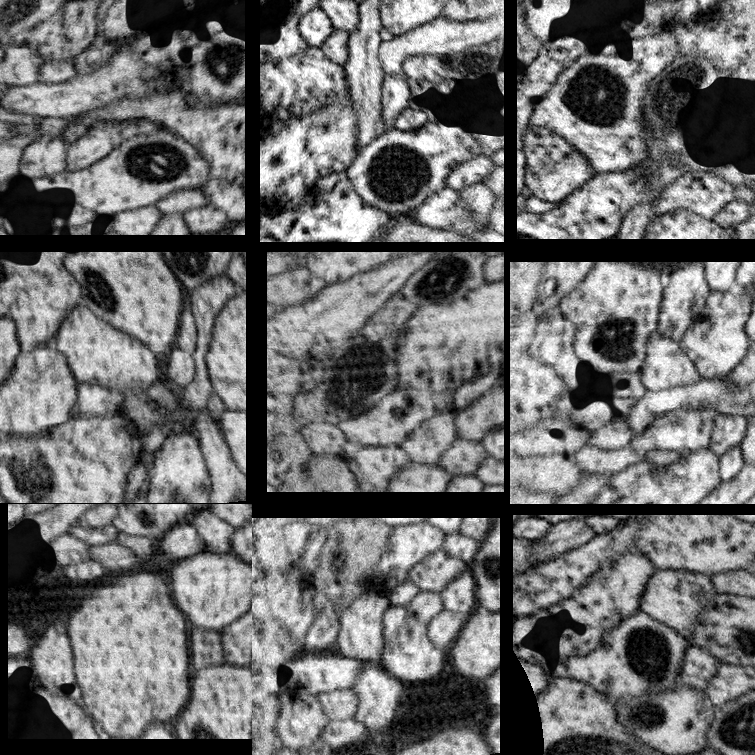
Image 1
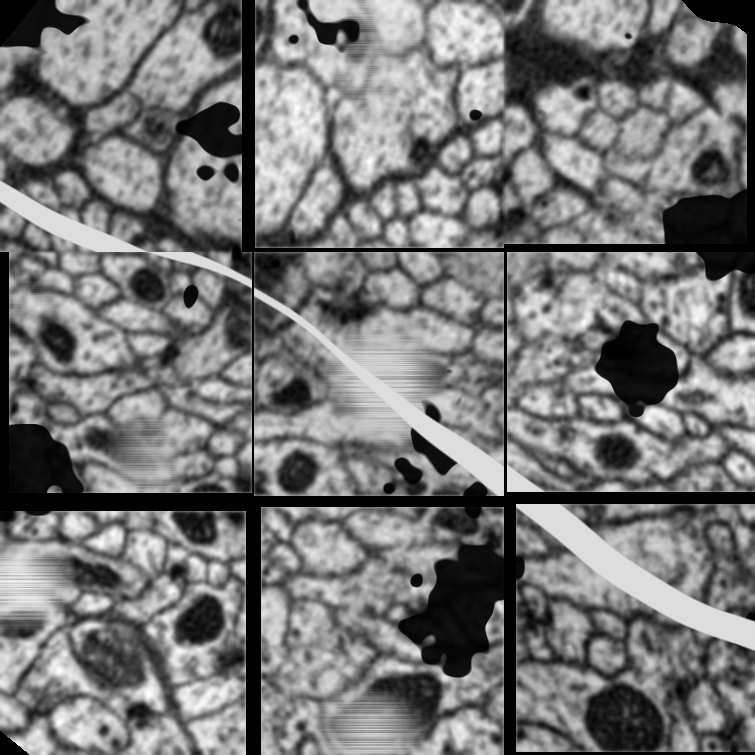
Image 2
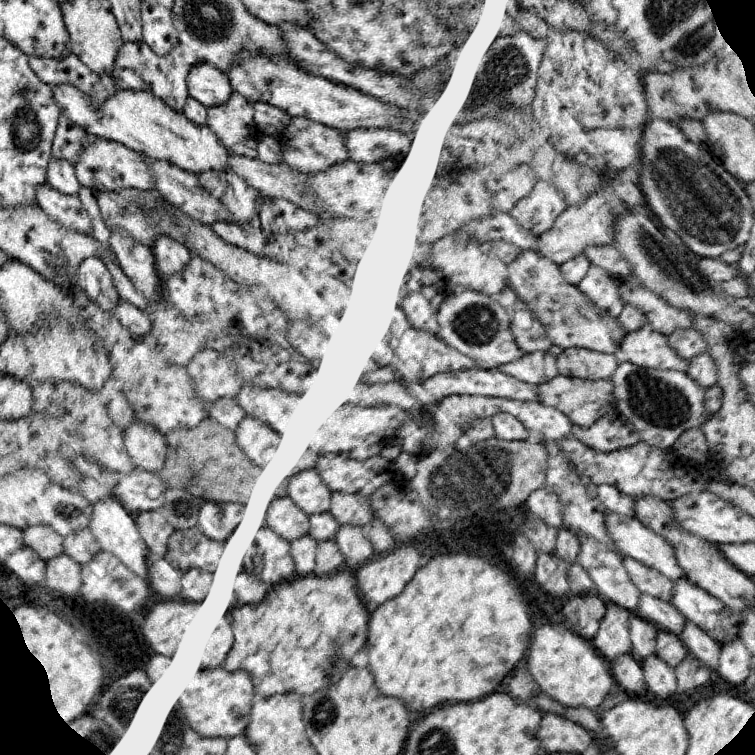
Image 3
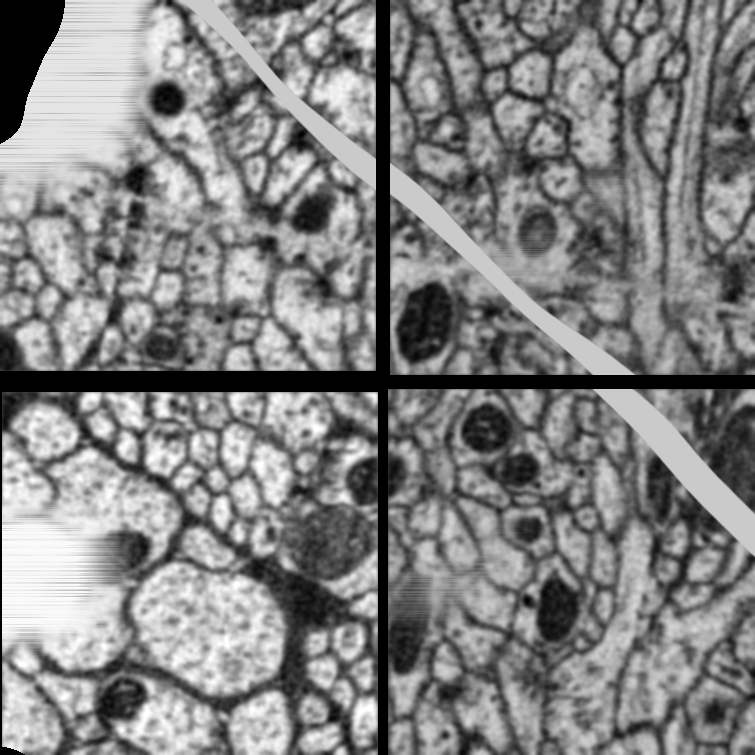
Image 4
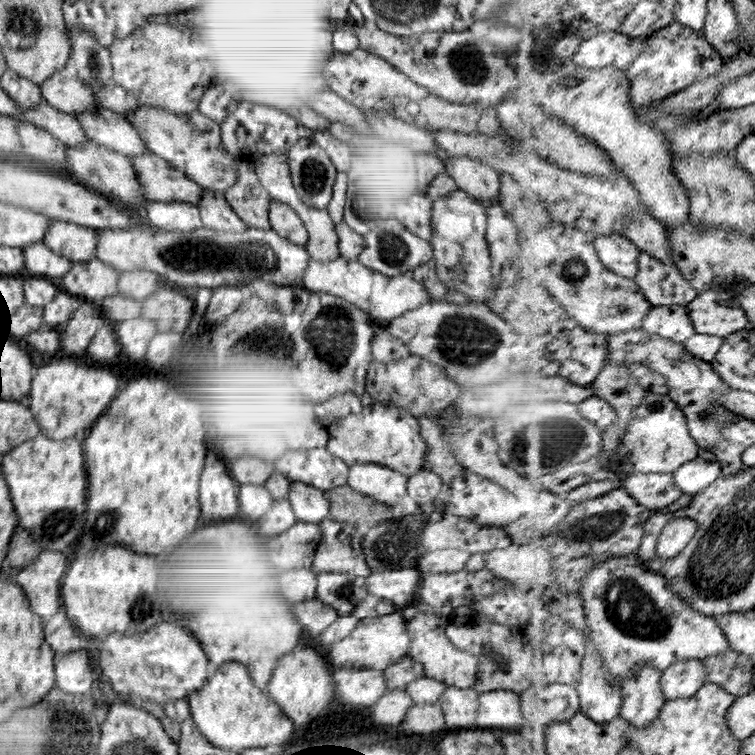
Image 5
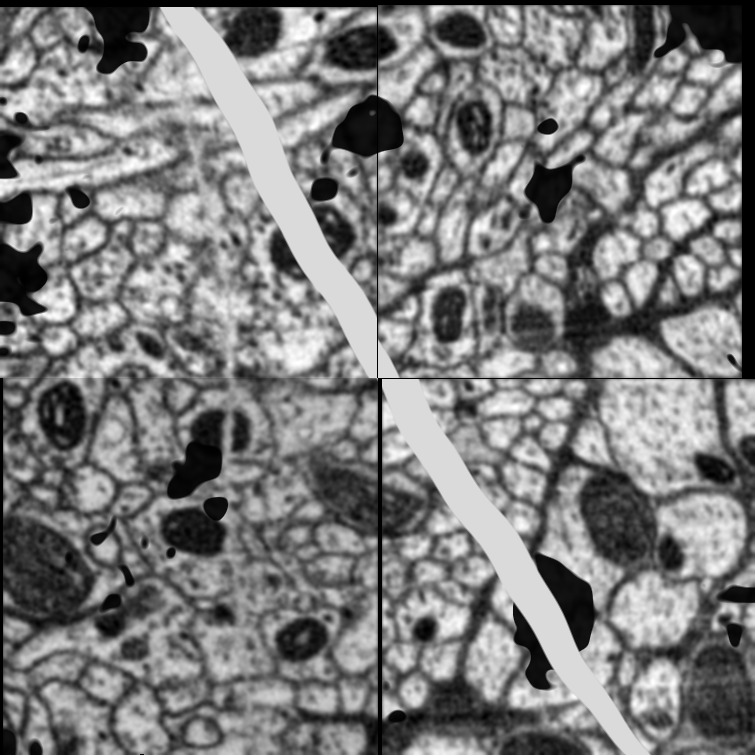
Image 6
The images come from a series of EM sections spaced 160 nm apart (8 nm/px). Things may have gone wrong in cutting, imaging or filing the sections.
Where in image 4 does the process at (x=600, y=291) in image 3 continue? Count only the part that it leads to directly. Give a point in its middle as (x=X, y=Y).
(x=529, y=468)

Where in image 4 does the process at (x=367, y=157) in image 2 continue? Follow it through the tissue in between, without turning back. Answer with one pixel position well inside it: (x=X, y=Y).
(x=120, y=522)

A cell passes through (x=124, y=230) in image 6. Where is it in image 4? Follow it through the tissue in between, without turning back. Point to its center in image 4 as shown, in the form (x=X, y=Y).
(x=547, y=138)

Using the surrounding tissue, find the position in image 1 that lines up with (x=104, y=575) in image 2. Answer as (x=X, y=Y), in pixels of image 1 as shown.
(x=729, y=308)

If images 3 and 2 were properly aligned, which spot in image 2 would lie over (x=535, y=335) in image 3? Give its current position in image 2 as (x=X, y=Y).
(x=242, y=470)

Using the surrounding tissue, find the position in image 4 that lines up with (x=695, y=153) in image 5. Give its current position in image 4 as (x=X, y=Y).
(x=655, y=132)

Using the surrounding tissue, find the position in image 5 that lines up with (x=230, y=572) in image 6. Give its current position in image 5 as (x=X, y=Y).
(x=540, y=580)

